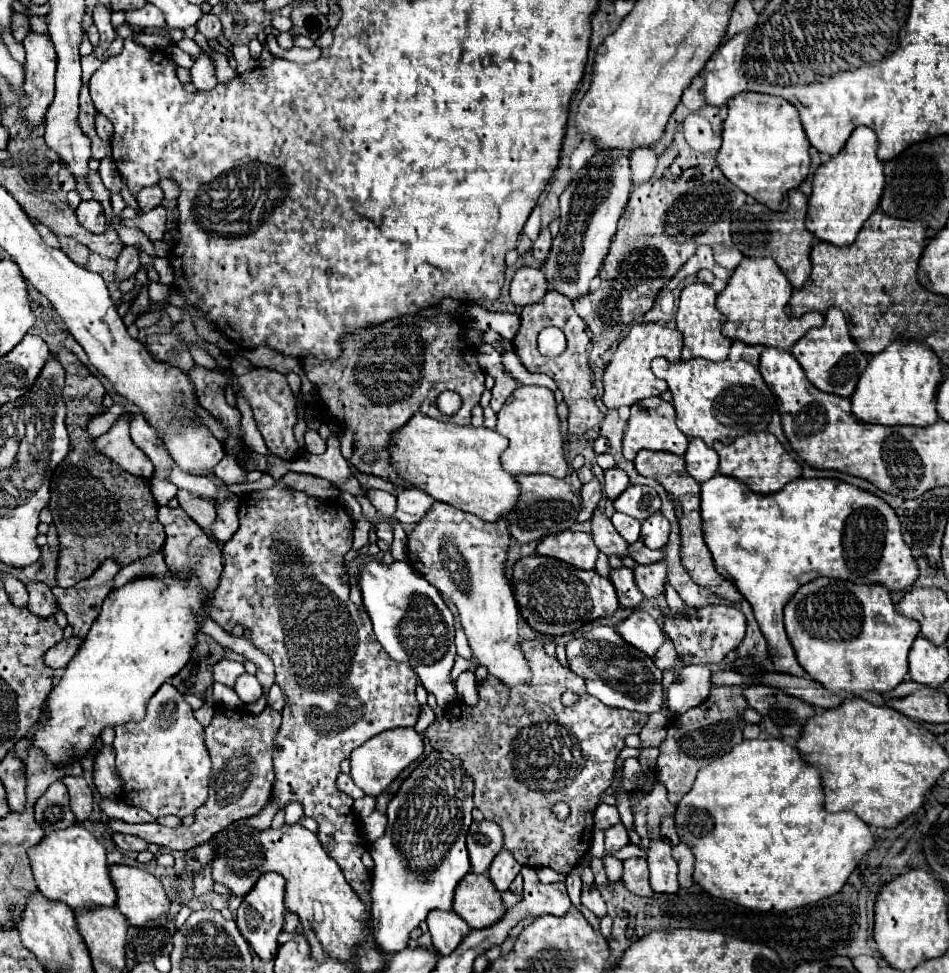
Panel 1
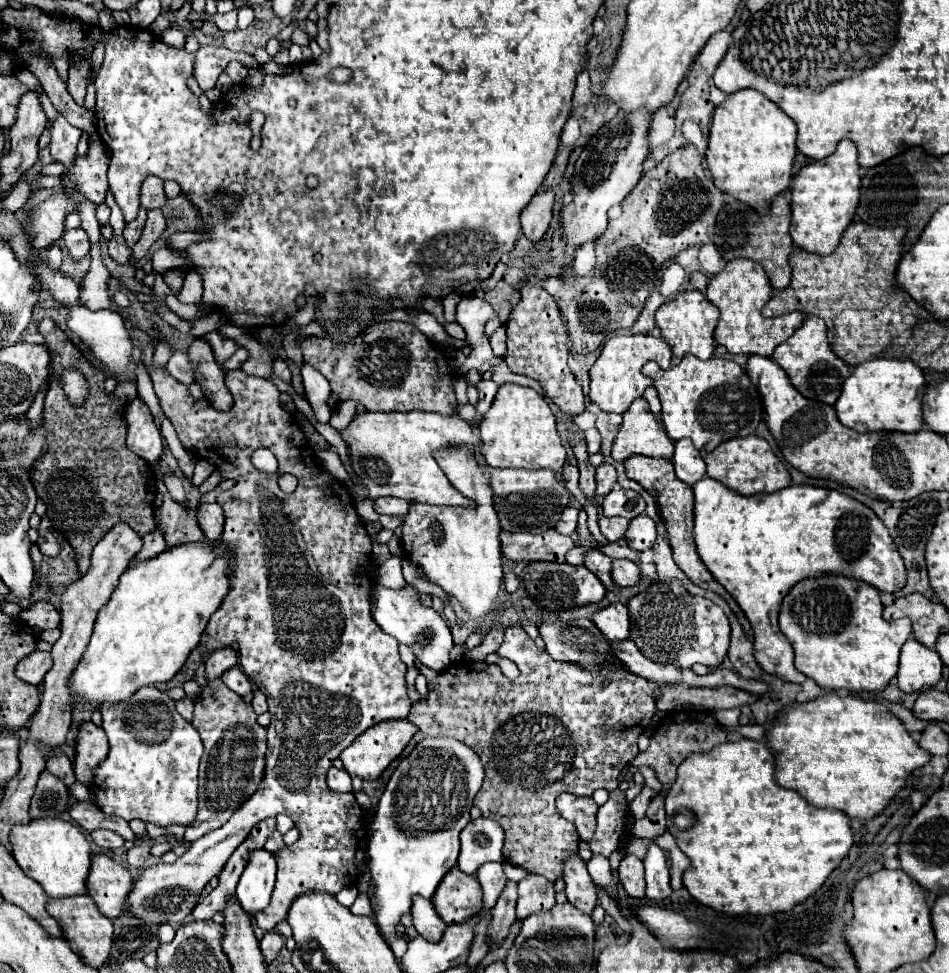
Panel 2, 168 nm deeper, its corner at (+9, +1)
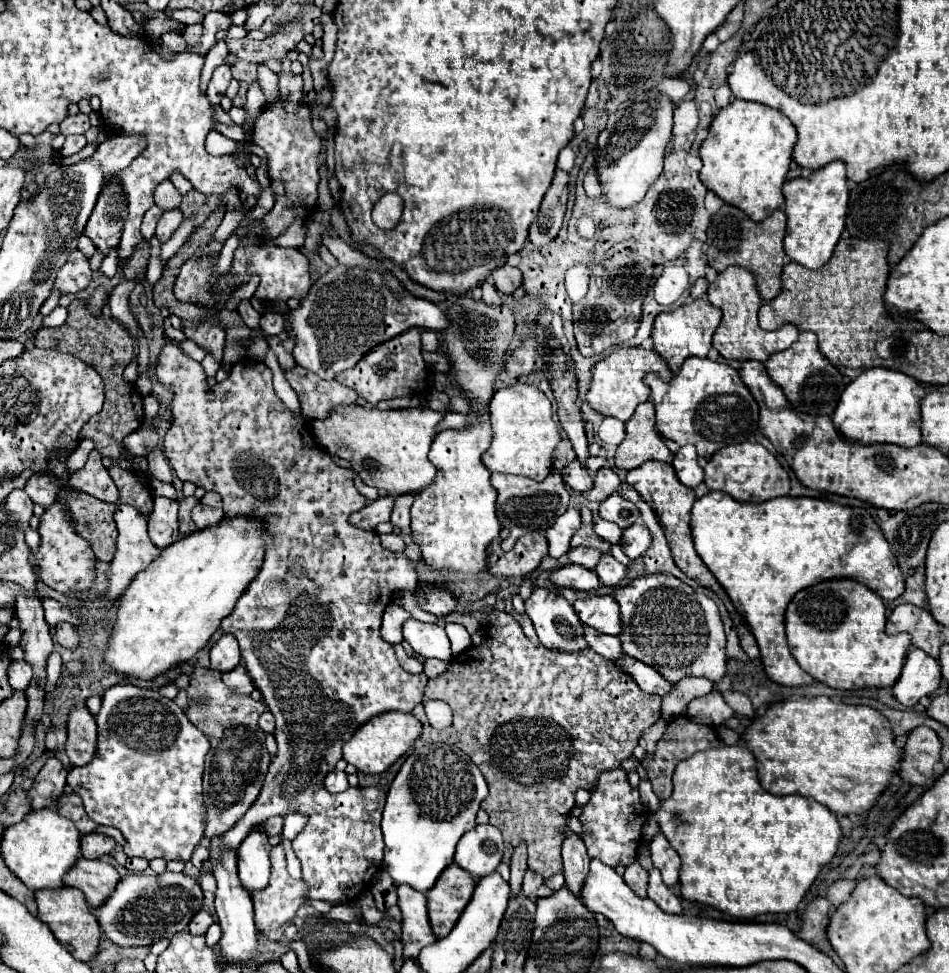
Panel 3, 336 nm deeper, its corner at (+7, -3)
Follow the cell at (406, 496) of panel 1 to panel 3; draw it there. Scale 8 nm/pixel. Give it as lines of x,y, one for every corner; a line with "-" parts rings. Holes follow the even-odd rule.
382,496
378,500
374,500
372,504
364,506
362,510
354,512
350,516
350,524
354,524
356,528
374,532
380,522
388,522
390,520
392,508
394,508
394,498
392,496

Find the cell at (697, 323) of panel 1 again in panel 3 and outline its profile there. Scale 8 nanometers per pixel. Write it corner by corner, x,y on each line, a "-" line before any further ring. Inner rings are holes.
694,300
690,304
682,304
672,312
662,312
656,316
654,320
654,328
652,328
652,342
654,342
654,350
664,358
664,362
668,364
670,372
676,374
682,366
682,362
690,356
698,356
704,358
708,354
708,350
712,348
712,334
716,332
718,324
720,324
722,312
708,304
708,300

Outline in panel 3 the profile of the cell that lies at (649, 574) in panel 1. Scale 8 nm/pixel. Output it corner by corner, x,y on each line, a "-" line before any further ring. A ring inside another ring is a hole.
602,554
602,560
600,560
600,564
598,564
598,568
594,572
598,574
602,584
616,586
624,578
626,570
628,568
624,564
620,564
618,560
614,560
610,554

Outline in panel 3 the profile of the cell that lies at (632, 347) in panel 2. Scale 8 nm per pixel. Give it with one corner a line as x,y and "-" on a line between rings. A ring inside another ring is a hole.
616,348
610,356
602,358
598,364
592,366
592,384
586,394
590,408
602,416
612,416
622,422
628,422
632,418
636,406
650,398
650,388
642,382
648,372
658,374
664,382
668,382
672,378
670,370
666,368
666,362
654,350

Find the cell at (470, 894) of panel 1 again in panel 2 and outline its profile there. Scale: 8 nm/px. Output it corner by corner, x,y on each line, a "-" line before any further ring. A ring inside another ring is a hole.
456,866
440,882
432,904
446,924
468,922
482,910
482,886
474,874
464,874

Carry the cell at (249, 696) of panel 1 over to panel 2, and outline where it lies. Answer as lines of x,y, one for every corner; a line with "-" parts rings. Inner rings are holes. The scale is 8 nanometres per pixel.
234,666
230,668
228,672
222,674
222,682
232,690
236,692
238,696
246,696
250,690
252,690
252,684
250,684
250,678
244,674
244,670
240,666

